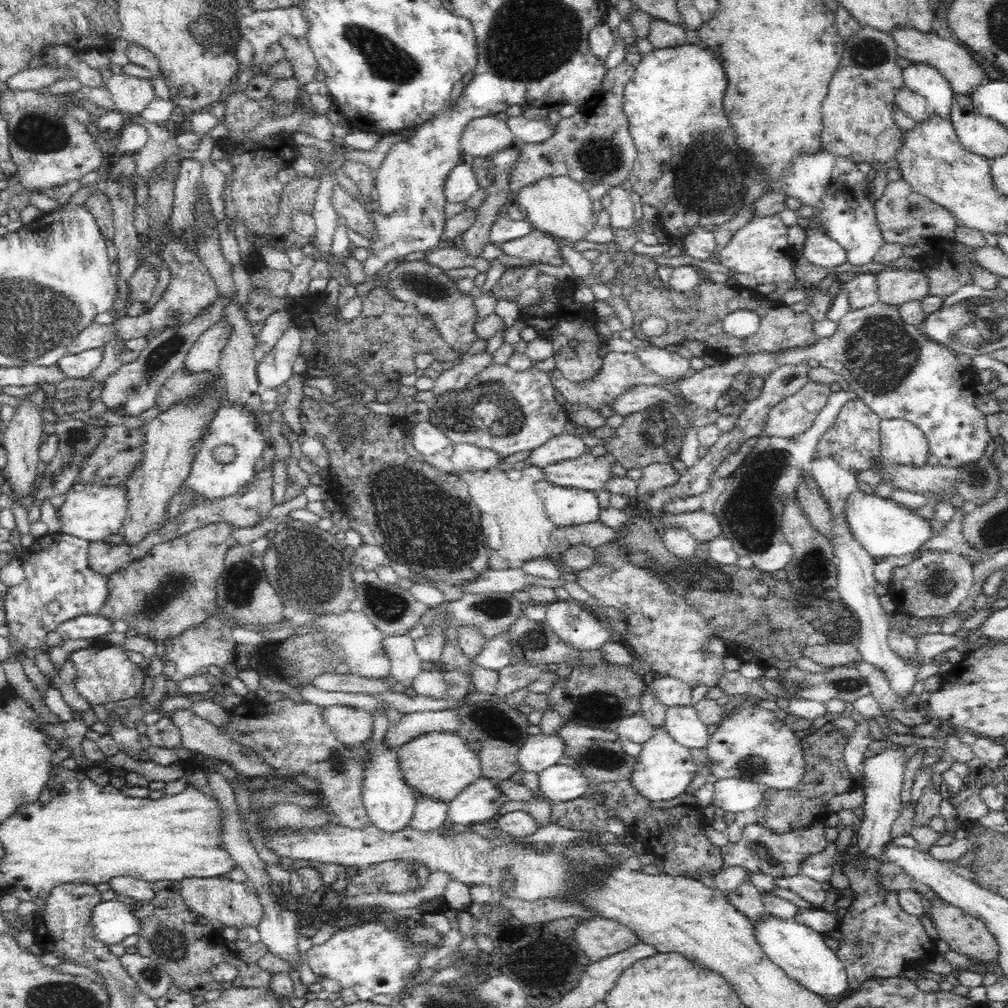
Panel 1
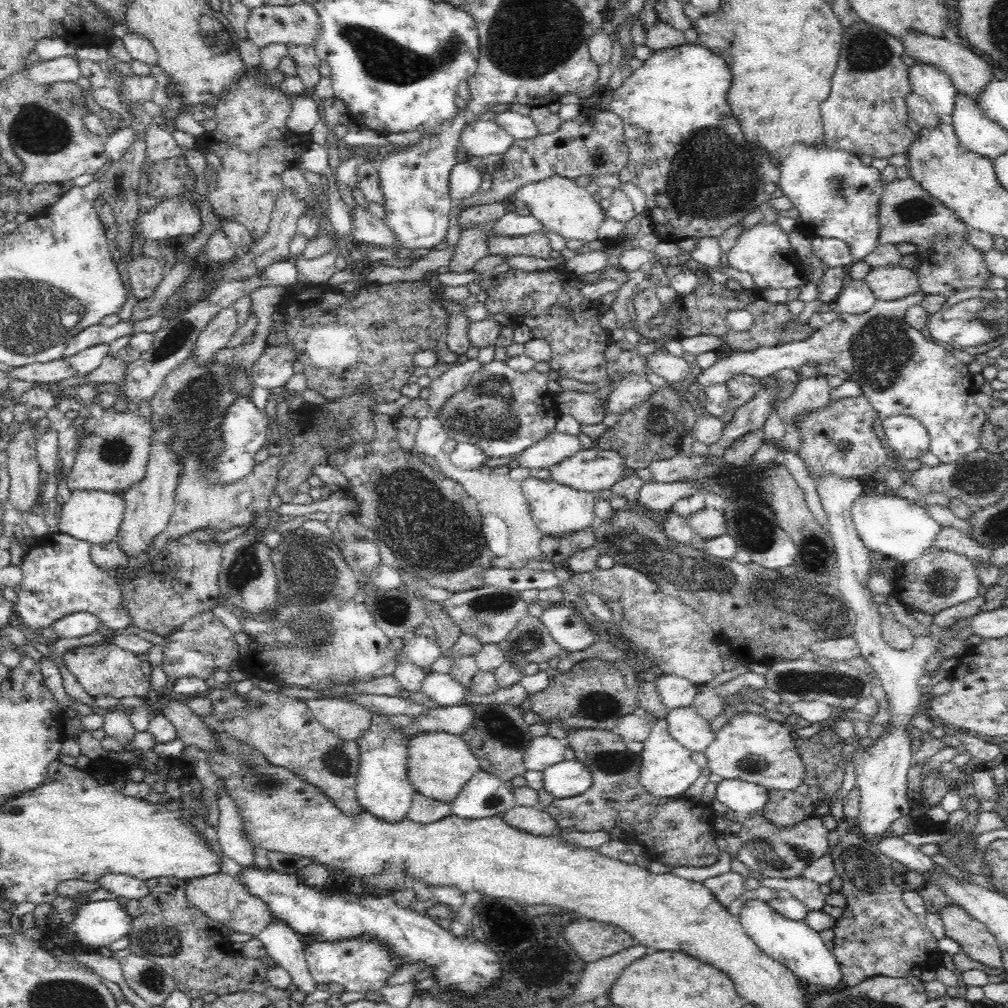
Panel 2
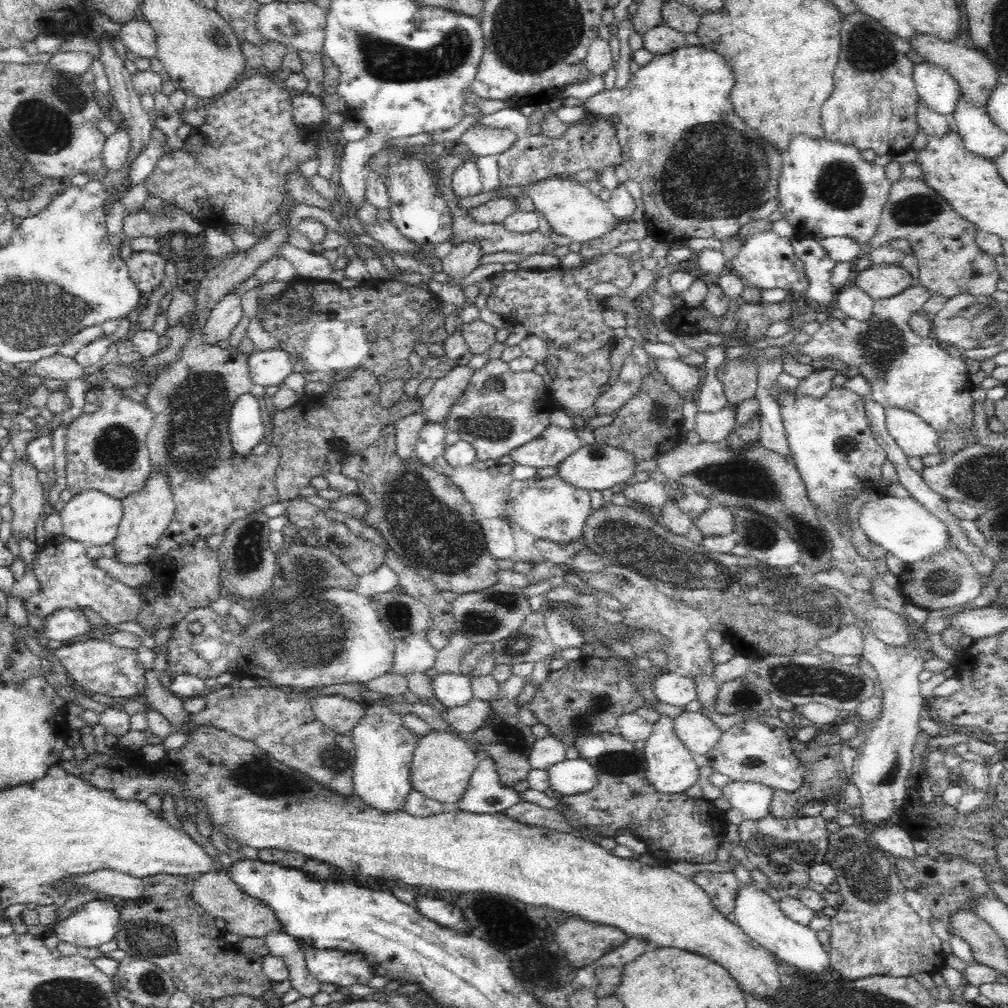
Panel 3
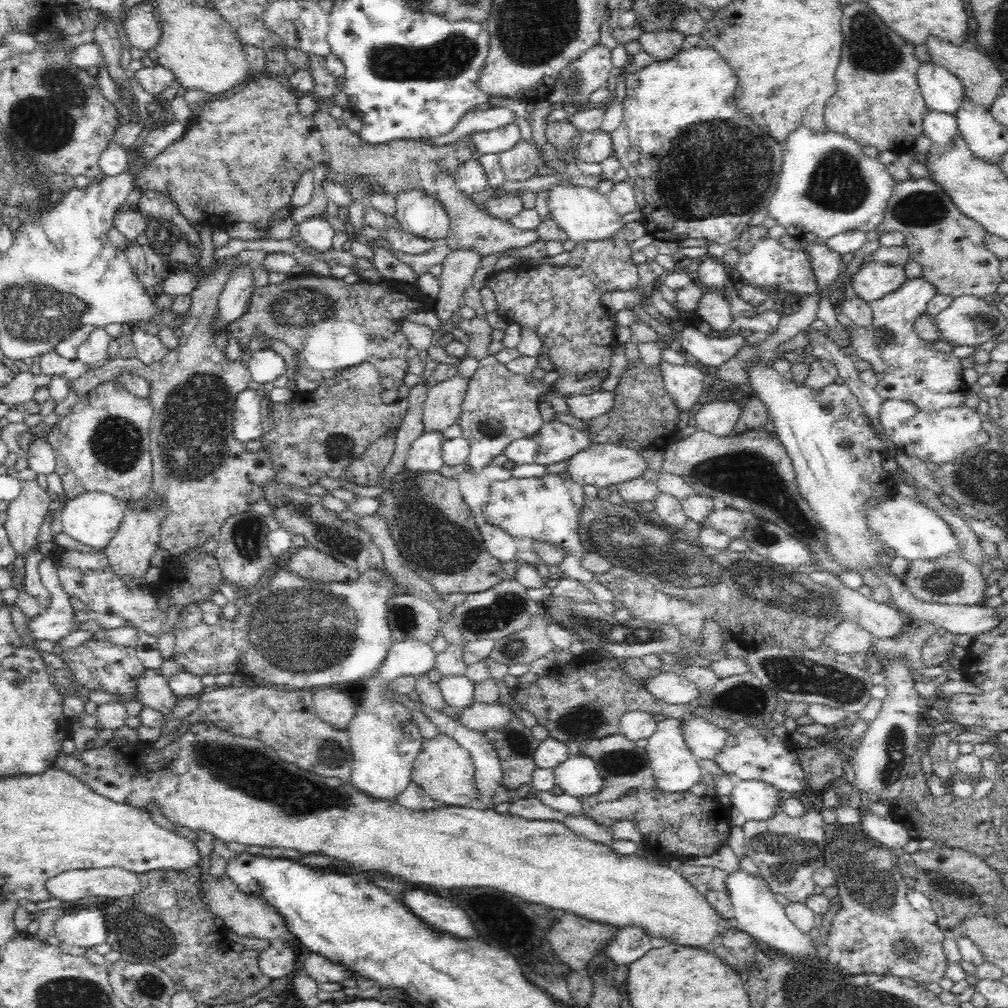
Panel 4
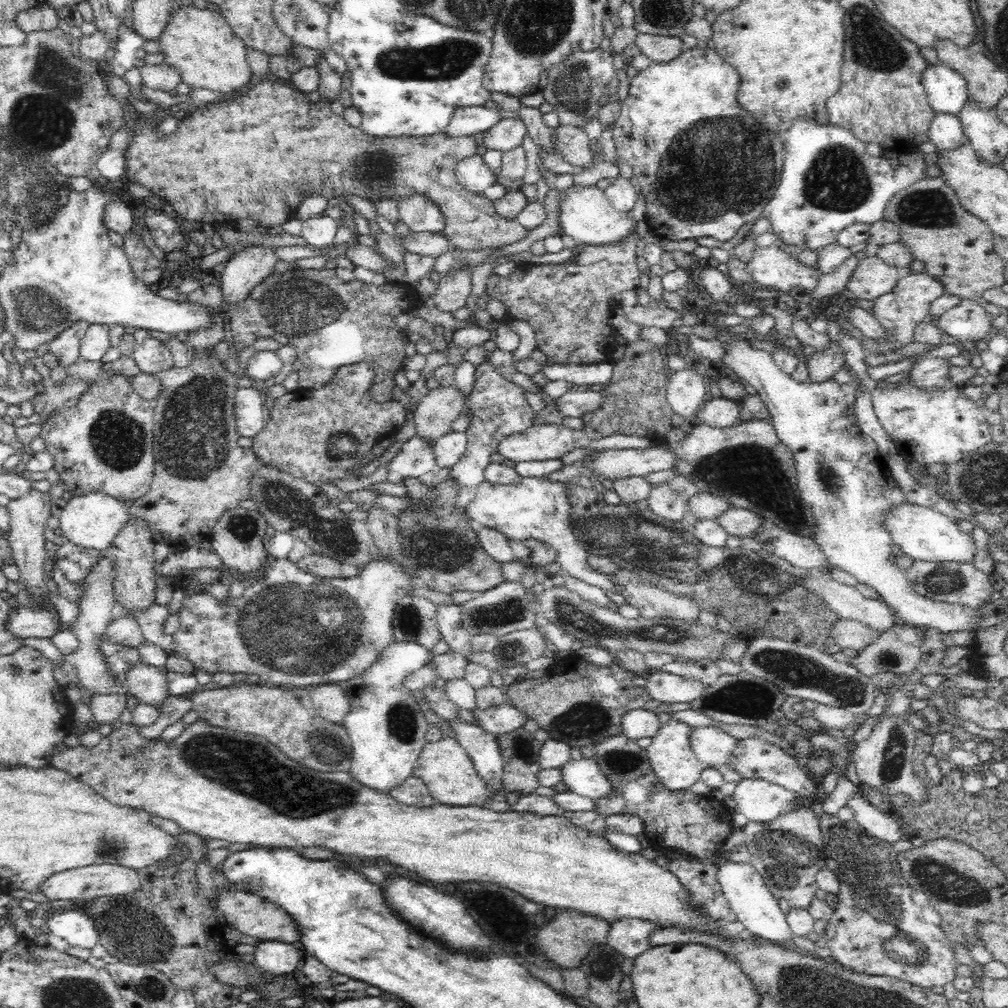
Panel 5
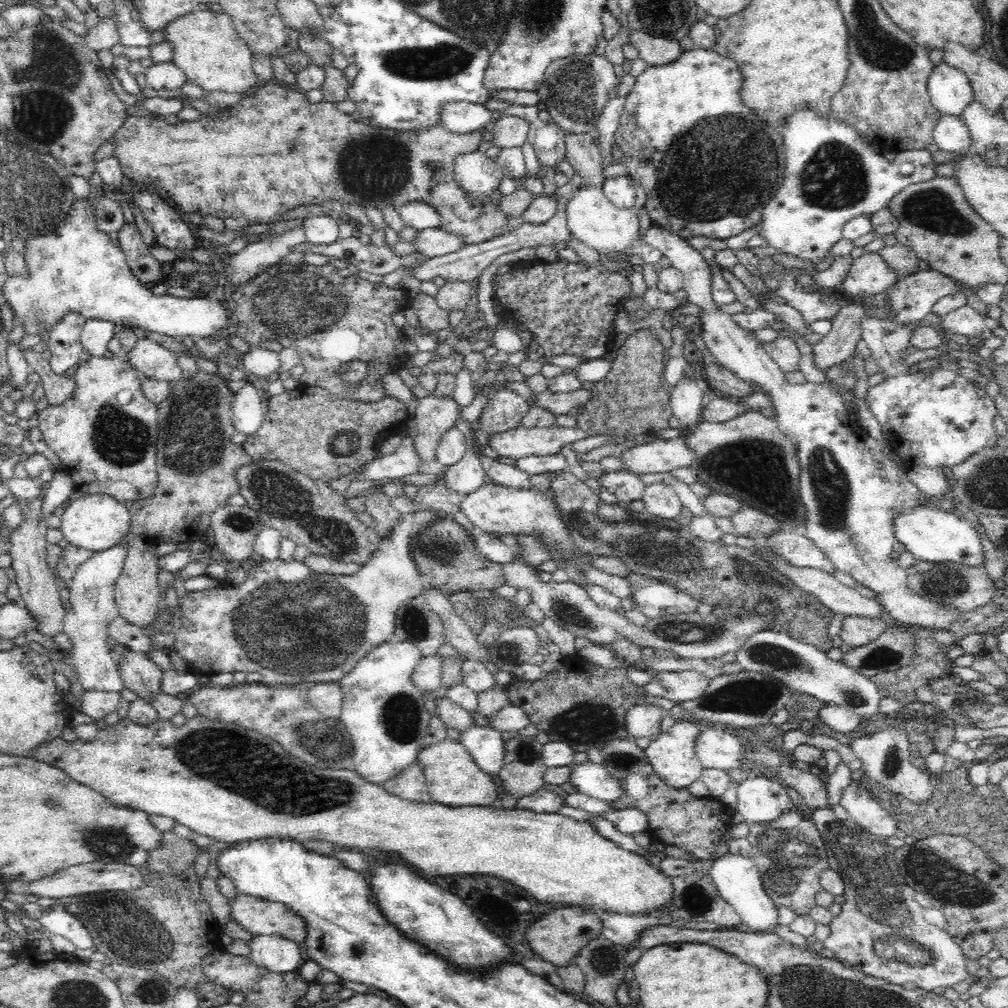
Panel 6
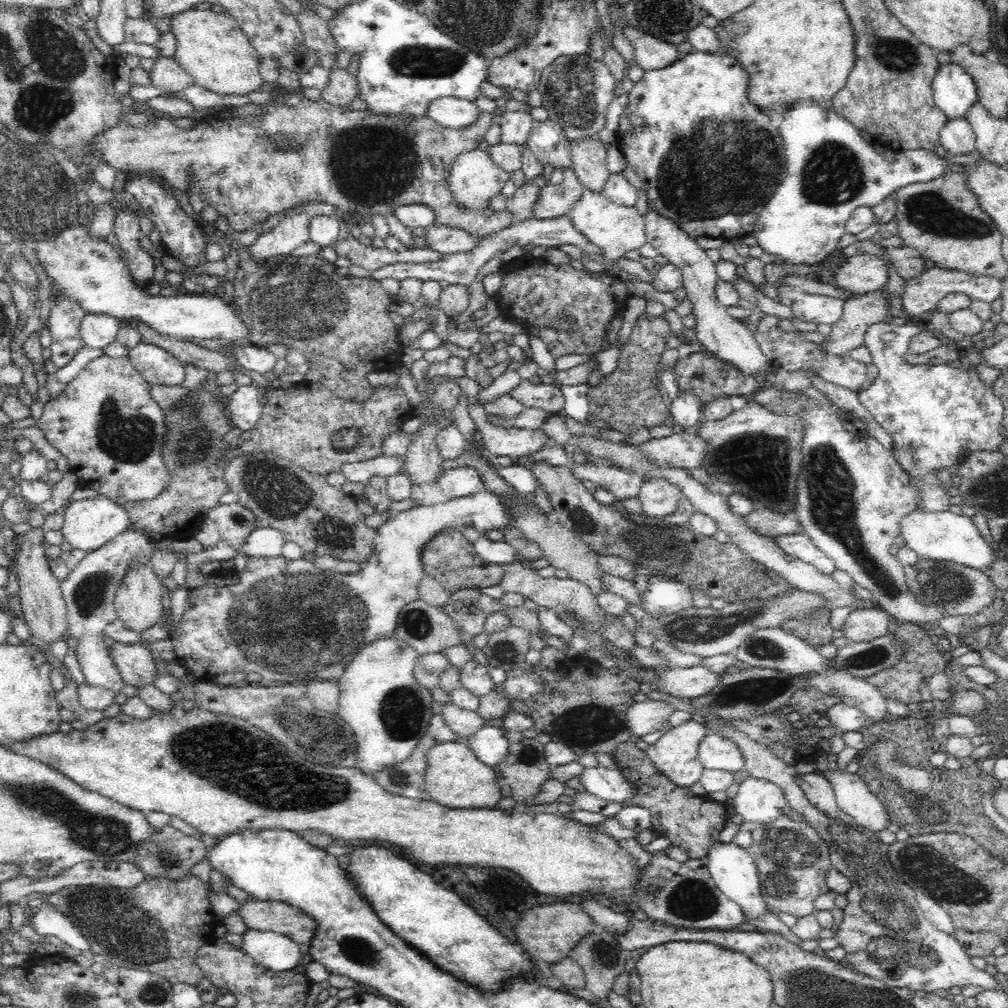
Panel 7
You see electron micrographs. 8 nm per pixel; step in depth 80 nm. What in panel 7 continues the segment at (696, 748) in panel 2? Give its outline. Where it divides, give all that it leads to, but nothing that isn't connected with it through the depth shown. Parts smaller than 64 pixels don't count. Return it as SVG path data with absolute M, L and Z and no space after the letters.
M708 732L698 748L698 759L710 770L723 770L733 775L745 770L745 760L739 746L724 736Z

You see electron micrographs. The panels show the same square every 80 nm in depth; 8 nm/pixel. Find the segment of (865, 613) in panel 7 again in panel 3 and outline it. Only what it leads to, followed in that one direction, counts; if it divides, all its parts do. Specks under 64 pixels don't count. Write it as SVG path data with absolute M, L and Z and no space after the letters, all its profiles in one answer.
M848 624L828 638L818 642L818 648L824 653L832 654L836 659L840 656L858 656L863 652L864 638L858 625Z

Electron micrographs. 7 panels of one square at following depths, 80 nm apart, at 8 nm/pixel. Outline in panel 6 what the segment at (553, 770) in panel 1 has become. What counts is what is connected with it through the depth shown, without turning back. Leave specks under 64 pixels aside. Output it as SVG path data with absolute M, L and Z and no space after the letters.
M592 761L572 764L569 766L568 781L578 789L578 793L586 794L598 800L608 802L608 800L616 800L617 797L620 797L620 783L612 778L612 774L609 774L602 764L592 763Z

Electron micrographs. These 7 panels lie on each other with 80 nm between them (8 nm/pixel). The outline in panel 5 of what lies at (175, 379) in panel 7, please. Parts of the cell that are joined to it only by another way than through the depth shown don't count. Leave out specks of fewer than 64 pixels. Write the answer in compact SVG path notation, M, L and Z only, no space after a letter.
M137 329L132 332L135 348L131 358L145 374L160 373L174 364L173 354L166 348L163 341L150 335L150 331Z

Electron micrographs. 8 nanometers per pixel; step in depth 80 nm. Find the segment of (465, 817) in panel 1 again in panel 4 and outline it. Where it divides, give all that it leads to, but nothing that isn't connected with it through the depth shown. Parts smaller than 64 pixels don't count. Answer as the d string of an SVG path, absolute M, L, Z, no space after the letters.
M419 704L418 708L438 727L438 731L451 736L471 753L471 757L474 760L473 765L475 766L474 783L476 783L476 800L470 802L470 804L466 804L466 806L486 810L494 808L494 806L502 802L512 804L514 802L510 794L512 790L503 785L500 757L498 757L498 753L496 753L496 749L494 749L494 745L488 740L488 737L483 732L476 729L472 730L464 726L460 721L452 719L452 717L439 710L434 710L434 708L422 704Z

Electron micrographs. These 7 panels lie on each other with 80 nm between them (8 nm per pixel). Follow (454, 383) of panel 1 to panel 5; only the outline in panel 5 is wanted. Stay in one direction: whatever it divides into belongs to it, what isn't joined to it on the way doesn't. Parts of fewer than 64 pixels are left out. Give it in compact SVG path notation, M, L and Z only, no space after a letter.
M456 384L430 390L414 412L416 435L434 445L451 432L452 424L466 408L465 404L466 400L456 389Z

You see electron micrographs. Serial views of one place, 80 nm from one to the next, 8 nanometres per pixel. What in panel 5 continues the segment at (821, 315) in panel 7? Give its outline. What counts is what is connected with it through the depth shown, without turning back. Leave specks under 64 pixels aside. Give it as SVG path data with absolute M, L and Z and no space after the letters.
M776 244L768 247L757 246L749 260L744 263L744 268L755 284L772 286L772 289L781 294L790 294L796 286L812 290L821 275L818 268L814 270L814 267L800 264L796 256L786 254L786 250L782 252Z

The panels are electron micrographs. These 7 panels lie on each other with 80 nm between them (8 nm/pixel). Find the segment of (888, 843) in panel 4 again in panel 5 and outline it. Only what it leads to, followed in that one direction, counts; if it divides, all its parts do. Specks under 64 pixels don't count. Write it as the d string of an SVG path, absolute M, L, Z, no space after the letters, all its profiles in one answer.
M855 795L847 801L854 820L869 835L893 844L901 840L902 830L896 819L874 806L866 797Z

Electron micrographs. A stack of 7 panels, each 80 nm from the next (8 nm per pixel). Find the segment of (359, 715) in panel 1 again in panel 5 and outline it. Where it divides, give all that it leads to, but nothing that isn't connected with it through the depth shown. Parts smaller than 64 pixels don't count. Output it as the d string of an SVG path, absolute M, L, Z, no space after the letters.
M325 684L313 686L309 691L318 716L342 724L350 706L345 690L339 684Z

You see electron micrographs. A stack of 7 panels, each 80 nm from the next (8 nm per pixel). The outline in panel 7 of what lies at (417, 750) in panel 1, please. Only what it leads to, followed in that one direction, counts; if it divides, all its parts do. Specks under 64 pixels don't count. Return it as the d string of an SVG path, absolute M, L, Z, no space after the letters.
M457 741L436 744L429 748L425 758L427 768L424 789L430 794L430 800L448 808L498 808L503 781L492 767L478 760L468 745Z

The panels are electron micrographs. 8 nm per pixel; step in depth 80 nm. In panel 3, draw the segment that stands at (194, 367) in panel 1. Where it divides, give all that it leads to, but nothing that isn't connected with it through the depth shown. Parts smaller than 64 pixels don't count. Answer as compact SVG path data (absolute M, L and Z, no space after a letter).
M230 291L215 304L202 330L206 343L216 345L220 340L229 338L233 328L242 318L241 298L242 293Z

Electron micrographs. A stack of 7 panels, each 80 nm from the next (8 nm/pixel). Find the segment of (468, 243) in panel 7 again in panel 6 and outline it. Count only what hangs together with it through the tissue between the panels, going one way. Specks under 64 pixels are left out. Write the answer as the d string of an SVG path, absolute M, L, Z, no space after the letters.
M441 227L421 230L413 241L415 242L416 251L422 253L425 258L458 252L466 246L466 243L461 242L459 236L448 234L448 231Z

